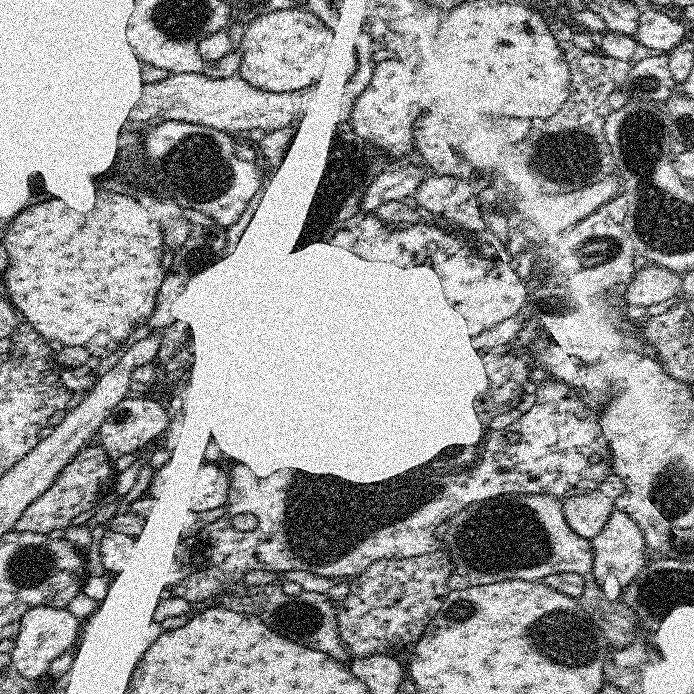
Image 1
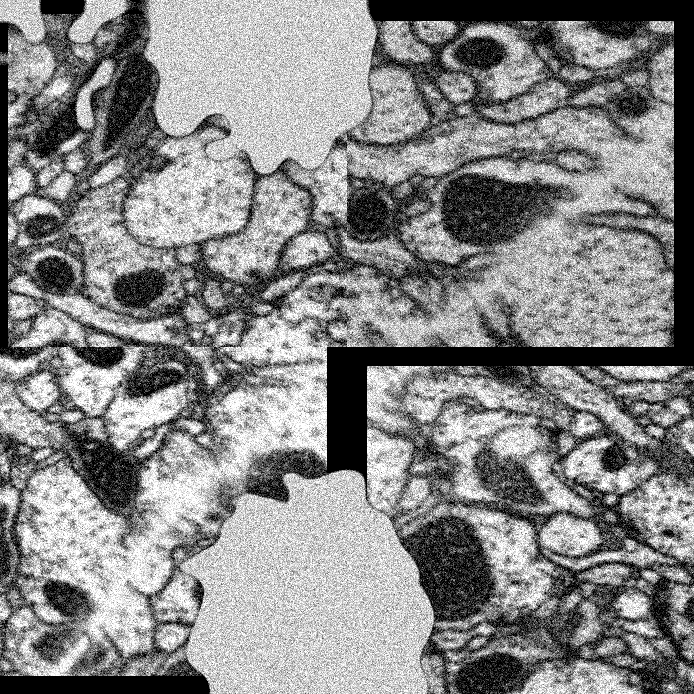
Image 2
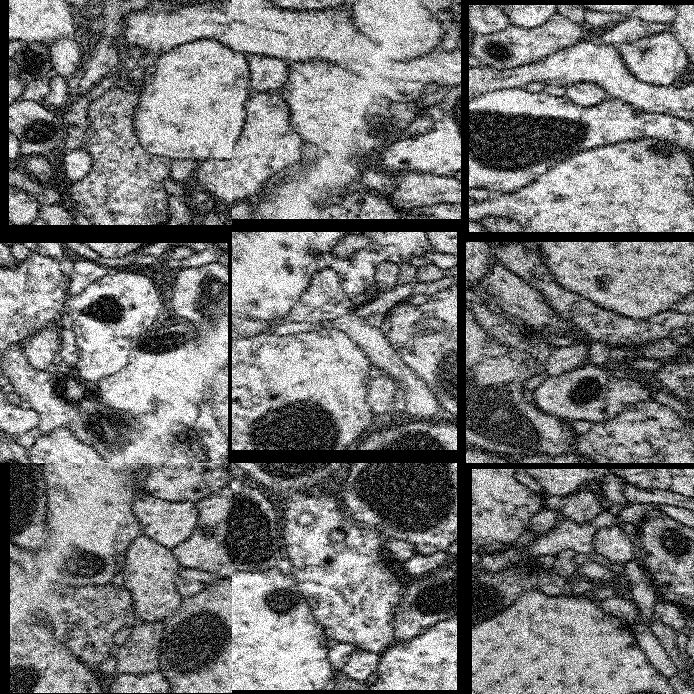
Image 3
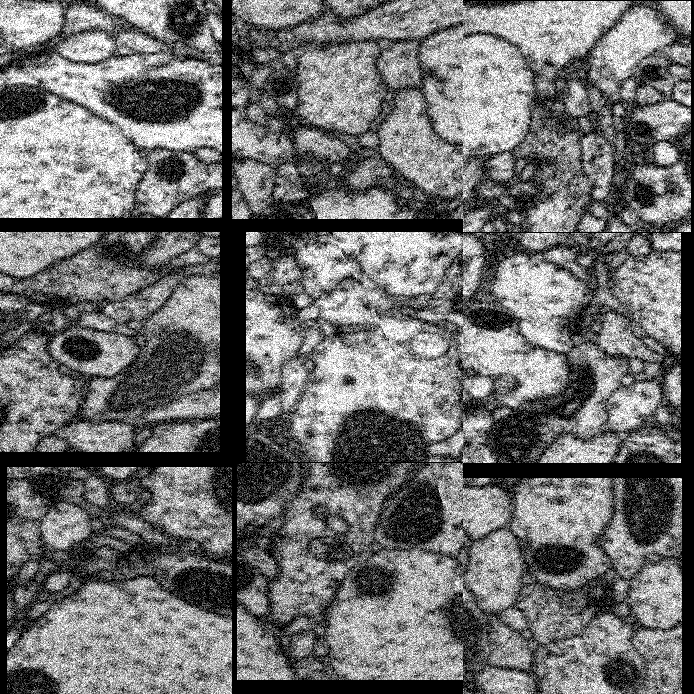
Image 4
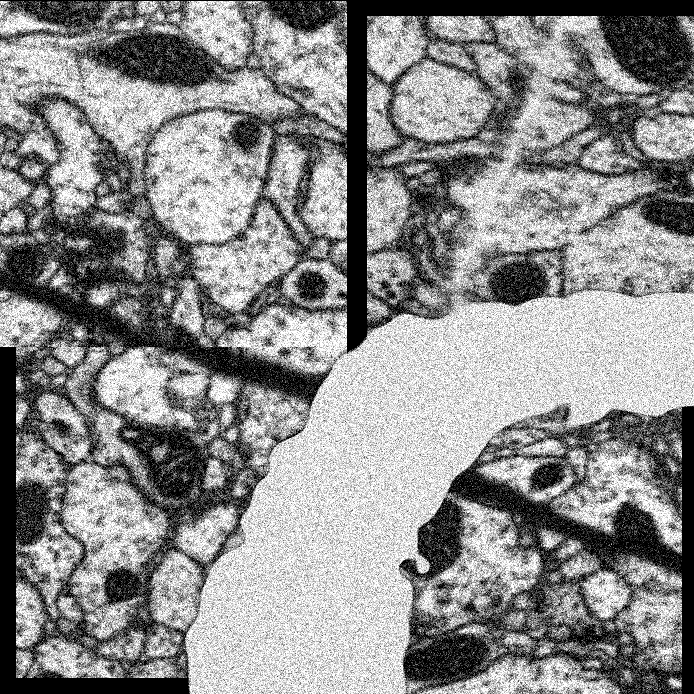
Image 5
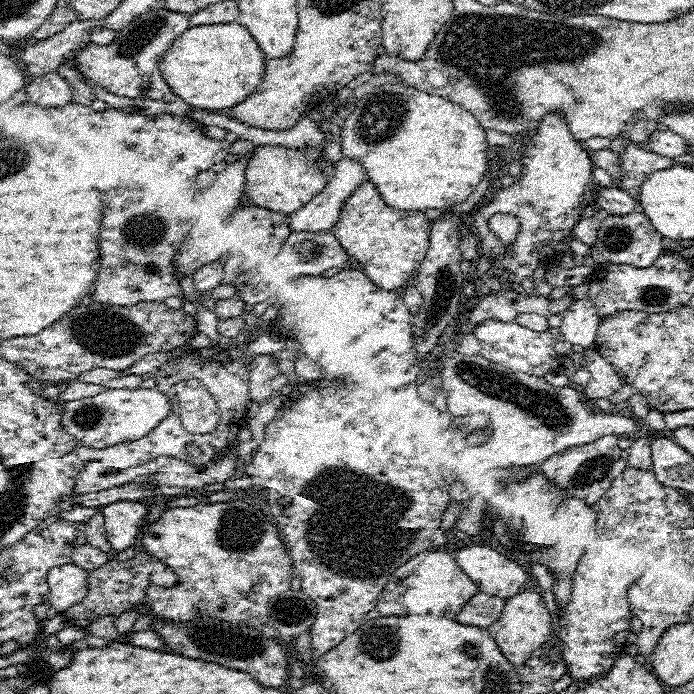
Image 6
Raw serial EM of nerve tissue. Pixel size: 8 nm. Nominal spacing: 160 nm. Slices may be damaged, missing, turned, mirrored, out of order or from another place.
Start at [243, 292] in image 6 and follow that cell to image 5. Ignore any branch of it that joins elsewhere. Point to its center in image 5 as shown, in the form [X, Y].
[390, 277]

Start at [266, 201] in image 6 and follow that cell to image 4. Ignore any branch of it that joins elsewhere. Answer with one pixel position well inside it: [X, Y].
[340, 91]

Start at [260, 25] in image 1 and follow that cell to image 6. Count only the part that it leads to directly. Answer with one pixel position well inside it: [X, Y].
[214, 66]

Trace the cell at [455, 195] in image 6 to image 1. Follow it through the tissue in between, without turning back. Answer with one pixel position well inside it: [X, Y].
[492, 54]

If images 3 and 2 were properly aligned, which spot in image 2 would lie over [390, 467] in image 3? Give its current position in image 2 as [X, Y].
[422, 555]

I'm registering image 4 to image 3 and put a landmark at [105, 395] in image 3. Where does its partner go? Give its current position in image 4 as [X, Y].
[543, 370]

